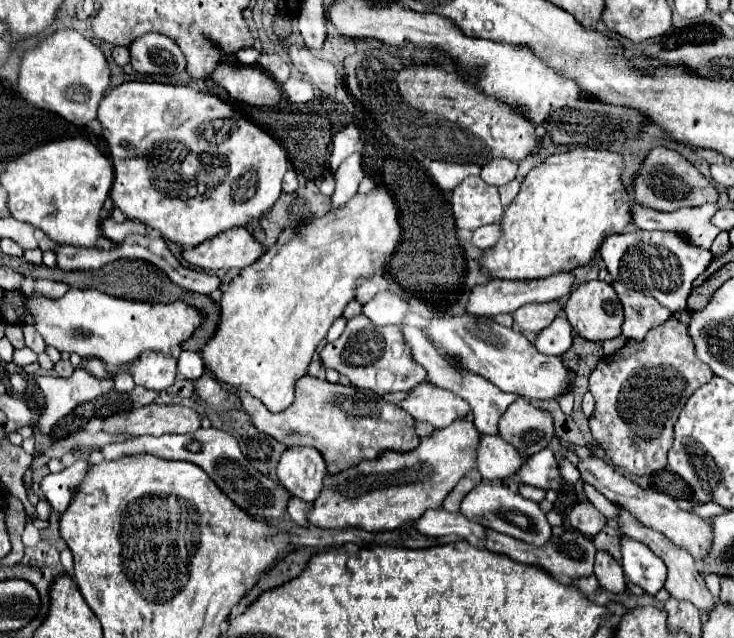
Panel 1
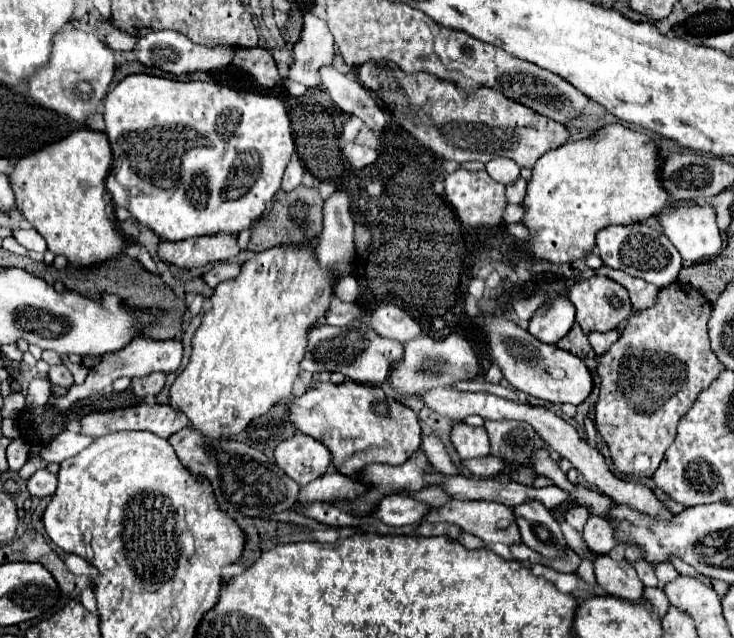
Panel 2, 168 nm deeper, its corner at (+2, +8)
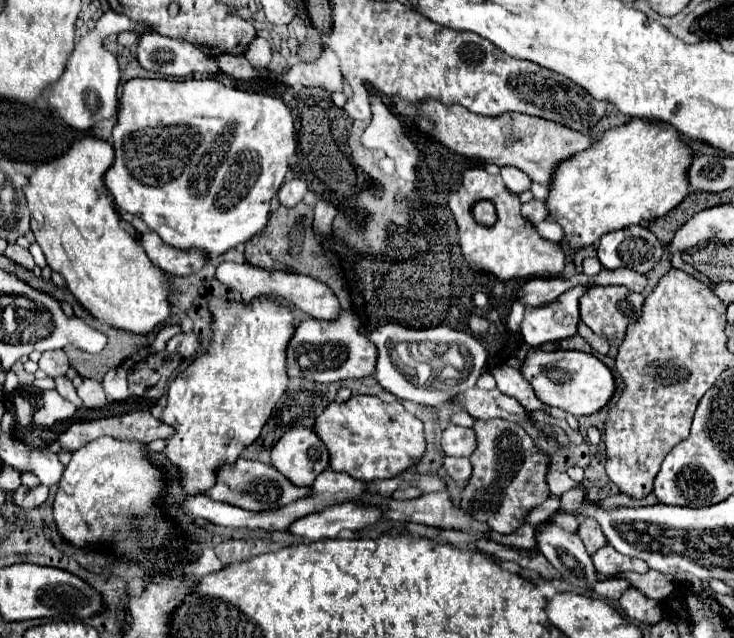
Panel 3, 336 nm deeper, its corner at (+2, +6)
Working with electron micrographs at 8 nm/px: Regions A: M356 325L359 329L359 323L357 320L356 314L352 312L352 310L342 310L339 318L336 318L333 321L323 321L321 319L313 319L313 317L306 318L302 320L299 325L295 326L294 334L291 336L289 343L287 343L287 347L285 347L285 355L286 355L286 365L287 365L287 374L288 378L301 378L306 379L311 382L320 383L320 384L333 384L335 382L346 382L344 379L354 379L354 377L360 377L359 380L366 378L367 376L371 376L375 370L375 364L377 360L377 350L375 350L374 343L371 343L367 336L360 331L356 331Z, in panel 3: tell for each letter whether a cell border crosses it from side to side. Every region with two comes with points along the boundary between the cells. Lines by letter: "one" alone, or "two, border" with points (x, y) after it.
A: one

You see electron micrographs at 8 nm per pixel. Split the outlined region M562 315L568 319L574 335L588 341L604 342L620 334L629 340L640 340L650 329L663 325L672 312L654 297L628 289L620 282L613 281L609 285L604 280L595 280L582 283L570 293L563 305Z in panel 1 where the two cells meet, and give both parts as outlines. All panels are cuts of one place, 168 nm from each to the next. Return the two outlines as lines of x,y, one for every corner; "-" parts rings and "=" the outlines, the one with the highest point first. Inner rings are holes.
604,280
588,281
579,285
564,303
562,315
568,319
574,335
595,342
620,336
625,319
620,298
617,297
615,289
=
613,281
611,286
620,298
625,315
621,334
629,340
642,339
650,329
663,325
672,316
670,309
654,297
628,289
617,281

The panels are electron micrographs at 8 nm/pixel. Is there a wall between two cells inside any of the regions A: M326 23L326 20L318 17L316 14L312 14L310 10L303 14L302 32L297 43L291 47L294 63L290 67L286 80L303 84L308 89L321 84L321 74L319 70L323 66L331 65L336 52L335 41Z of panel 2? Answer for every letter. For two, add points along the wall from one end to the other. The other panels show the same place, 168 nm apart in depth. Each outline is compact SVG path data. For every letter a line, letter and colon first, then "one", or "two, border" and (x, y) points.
A: one

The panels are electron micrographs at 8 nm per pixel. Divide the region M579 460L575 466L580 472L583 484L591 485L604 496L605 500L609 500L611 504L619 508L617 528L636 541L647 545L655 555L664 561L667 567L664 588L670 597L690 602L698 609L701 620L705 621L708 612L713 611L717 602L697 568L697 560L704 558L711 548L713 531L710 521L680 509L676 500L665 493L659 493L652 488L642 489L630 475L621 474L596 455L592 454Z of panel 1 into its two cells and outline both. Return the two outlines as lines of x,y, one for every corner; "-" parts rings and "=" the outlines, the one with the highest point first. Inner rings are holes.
592,454
579,460
575,466
580,472
580,478
584,481
583,484
591,485
593,489
600,492
605,500
609,500
616,508
625,509
641,525
656,530
658,533
663,533
664,537
672,541
674,545
688,551
695,560
704,558
705,554
708,553
713,538
709,520
680,509
676,500
665,495
665,493
659,493
659,491
655,491
652,488
642,489
638,483
632,480
630,475
621,474
612,465
596,455
=
619,508
616,526
621,532
626,533
626,535
636,539
636,541
641,541
644,545
647,545
655,555
658,555
658,557
664,561
667,567
667,578
664,588
666,588
670,597
680,601
690,602
693,607
698,609
701,620
705,621
708,612
713,611
717,600
712,596
712,592
708,590
708,586
697,568
697,560
692,558
692,555
685,549
681,549
677,545
674,545
672,541
664,537
663,533
658,533
656,530
638,523
638,520
625,509

